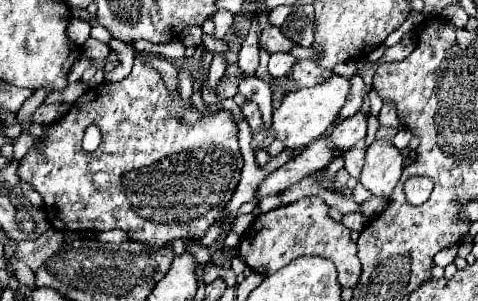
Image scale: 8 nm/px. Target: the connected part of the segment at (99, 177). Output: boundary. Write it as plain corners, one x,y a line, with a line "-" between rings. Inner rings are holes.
141,56
135,58
135,64
133,64
133,70
127,78
123,78
121,82
117,84
109,84
109,82
103,82
99,86
93,86
89,88
83,96
79,96
73,104
73,108
61,116
59,120
55,120
53,124
47,126
45,130
45,136
41,138
35,138
35,144
29,148
29,152
23,156
21,164
19,164
19,178
23,182
29,182
33,188
37,188
37,192
43,196
43,210
49,218
49,222
57,228
57,230
63,230
63,232
75,232
75,230
93,230
93,232
103,232
103,230
123,230
127,234
129,240
137,240
137,242
147,242
151,246
163,246
175,238
183,238
183,240
201,240
207,232
209,226
215,224
215,220
219,220
219,216
223,216
223,208
227,206
227,202
231,200
237,184
239,184
239,178
241,178
241,168
243,168
243,158
241,158
241,150
239,150
239,144
237,144
237,134
239,134
239,128
235,124
235,118
231,112
227,110
221,110
219,114
199,114
195,108
191,110
185,110
183,108
183,102
181,98
171,98
163,80
161,80
161,74
151,68
-
89,124
95,124
99,126
99,130
105,130
103,132
103,142
99,144
99,148
89,154
89,152
83,152
81,150
81,138
83,138
83,132

